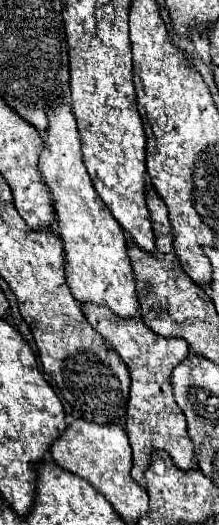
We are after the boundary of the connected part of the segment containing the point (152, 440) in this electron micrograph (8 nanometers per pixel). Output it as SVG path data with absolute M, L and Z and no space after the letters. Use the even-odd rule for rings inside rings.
M82 304L82 312L88 322L114 346L124 364L130 370L130 396L126 406L126 432L132 446L132 476L142 484L142 476L148 468L150 454L154 450L166 450L176 466L182 470L194 468L194 446L186 432L186 418L174 402L170 374L174 366L188 356L188 342L182 338L162 338L154 334L142 318L118 318L106 306Z

